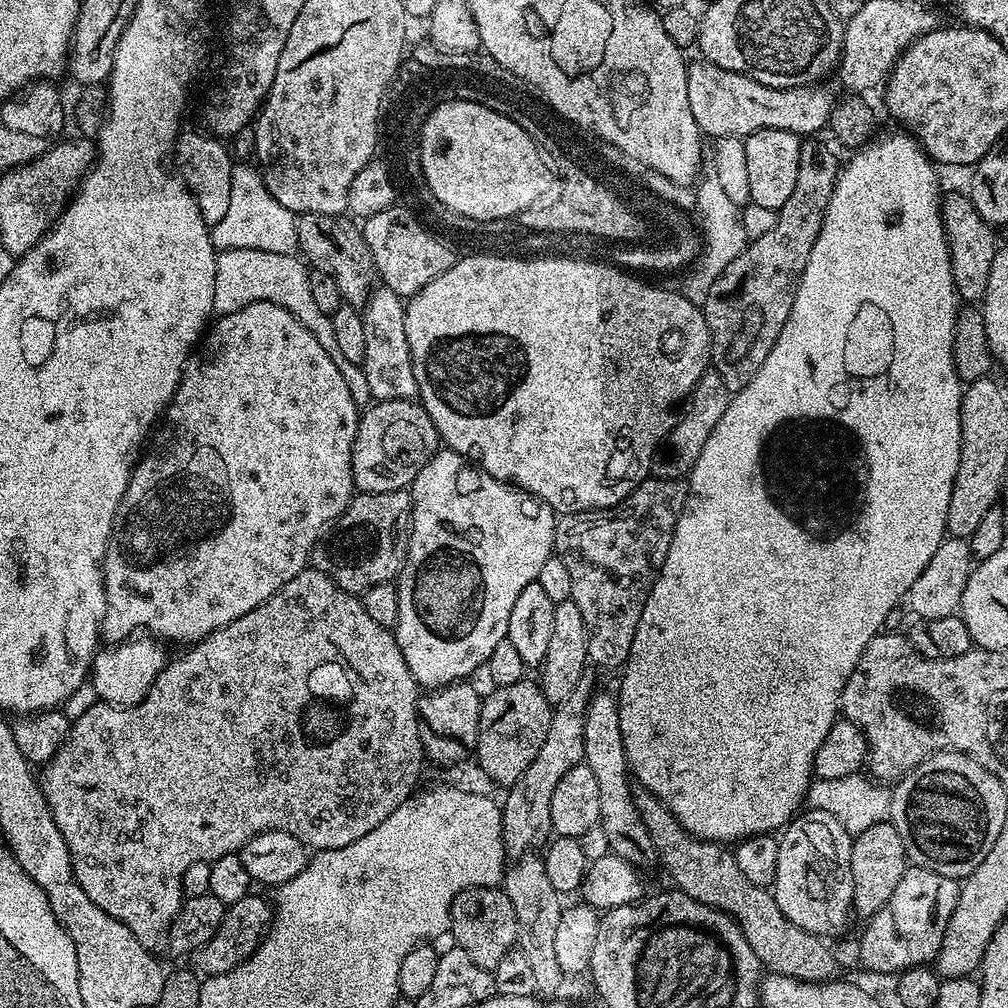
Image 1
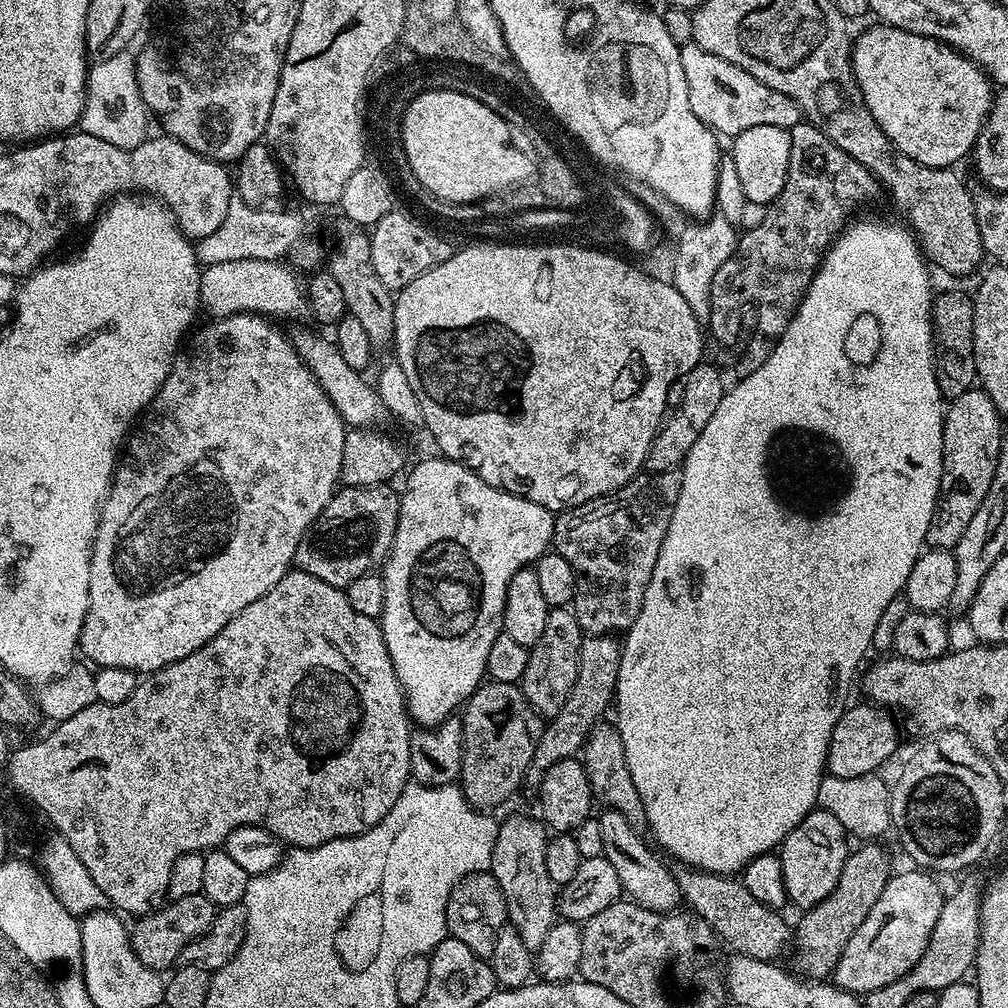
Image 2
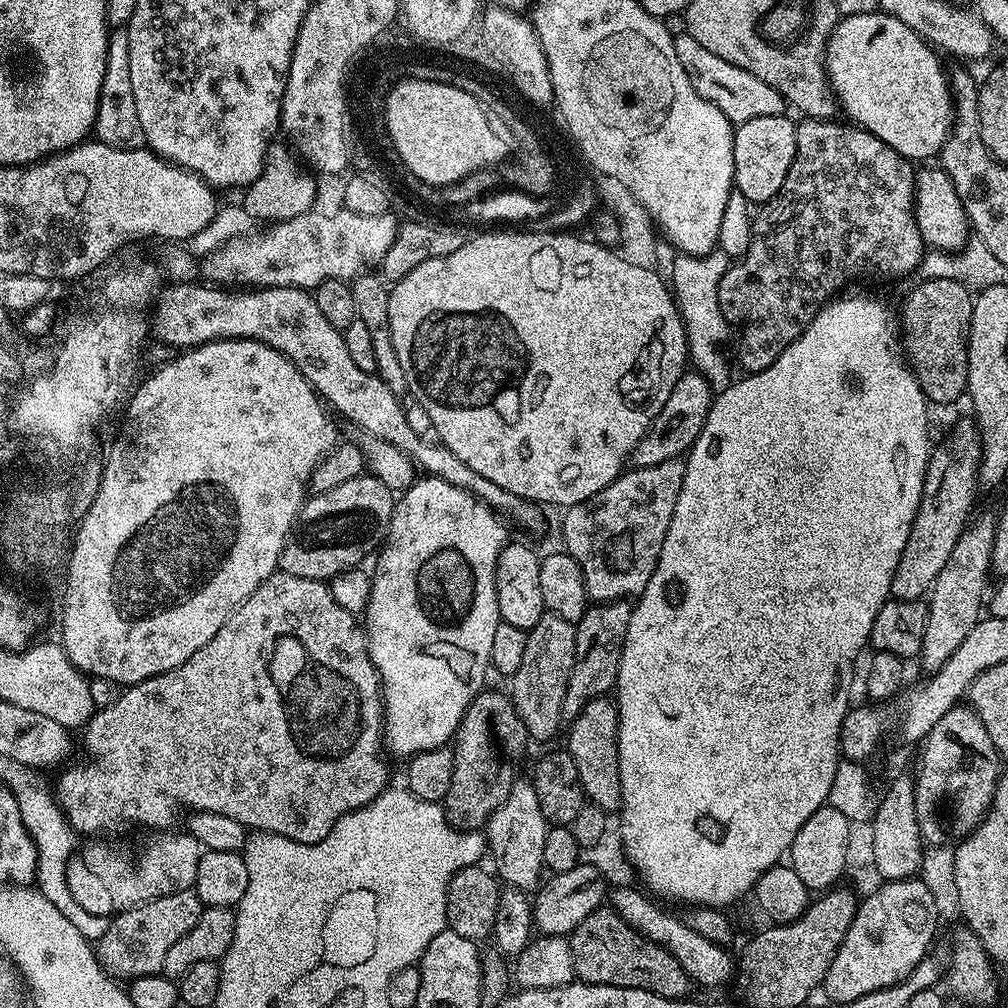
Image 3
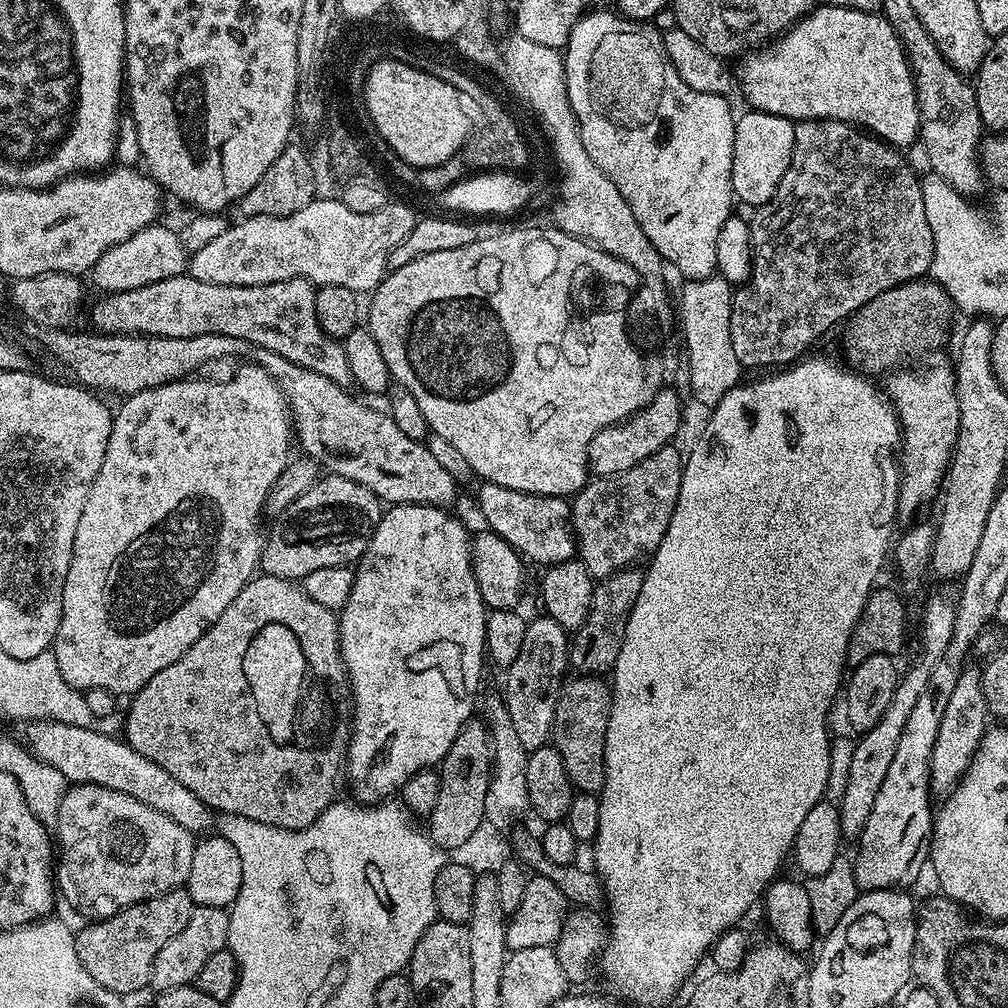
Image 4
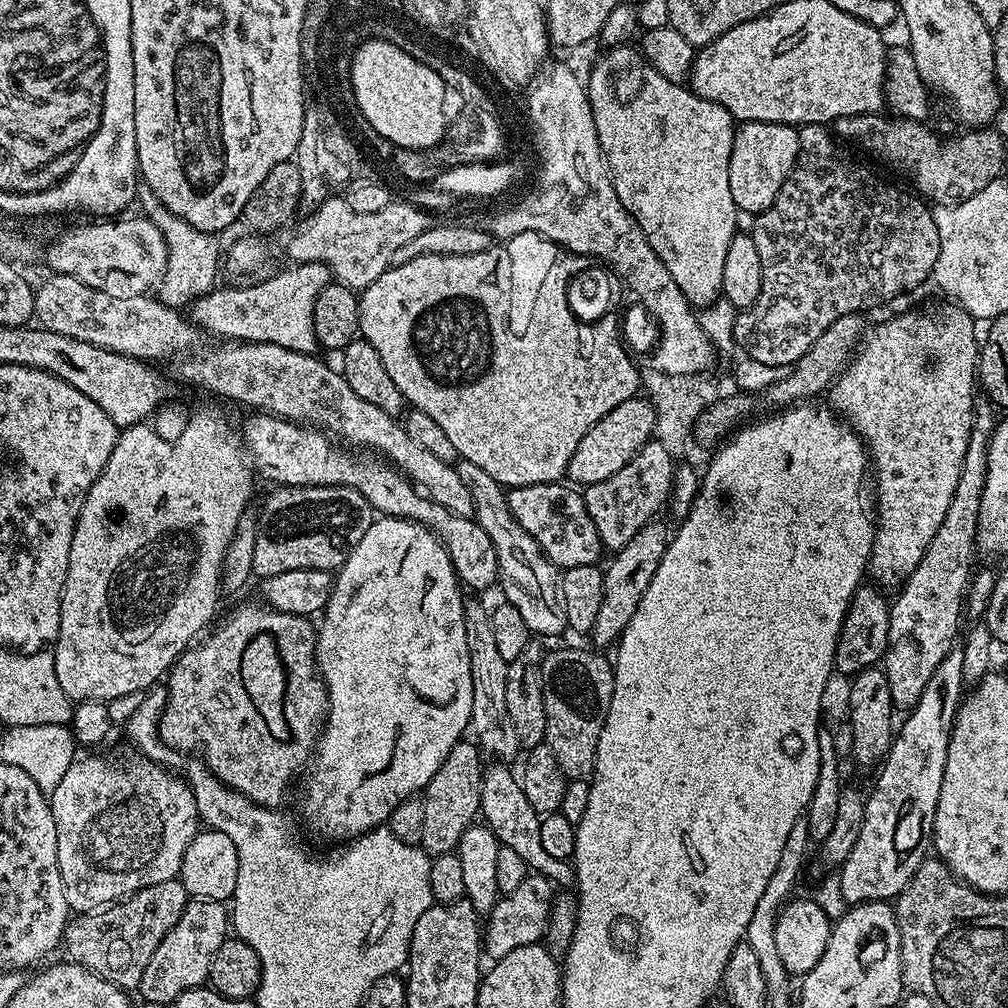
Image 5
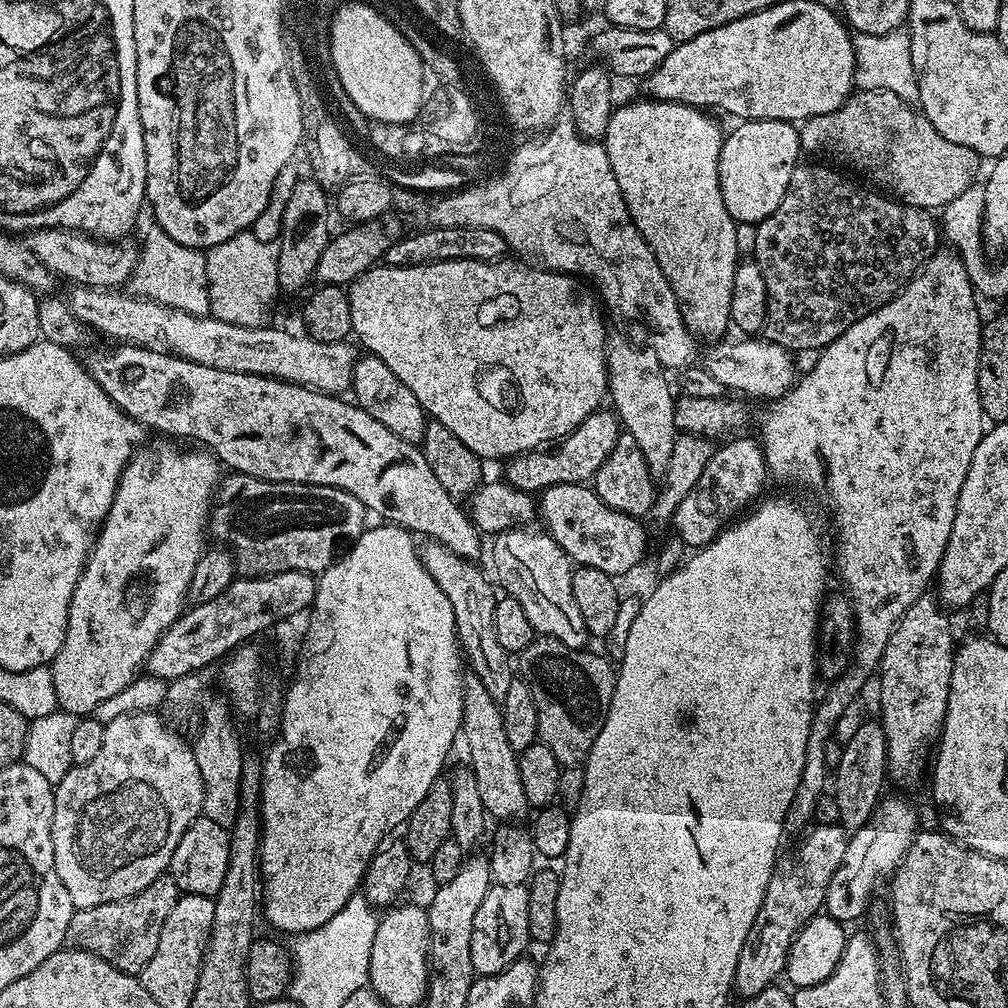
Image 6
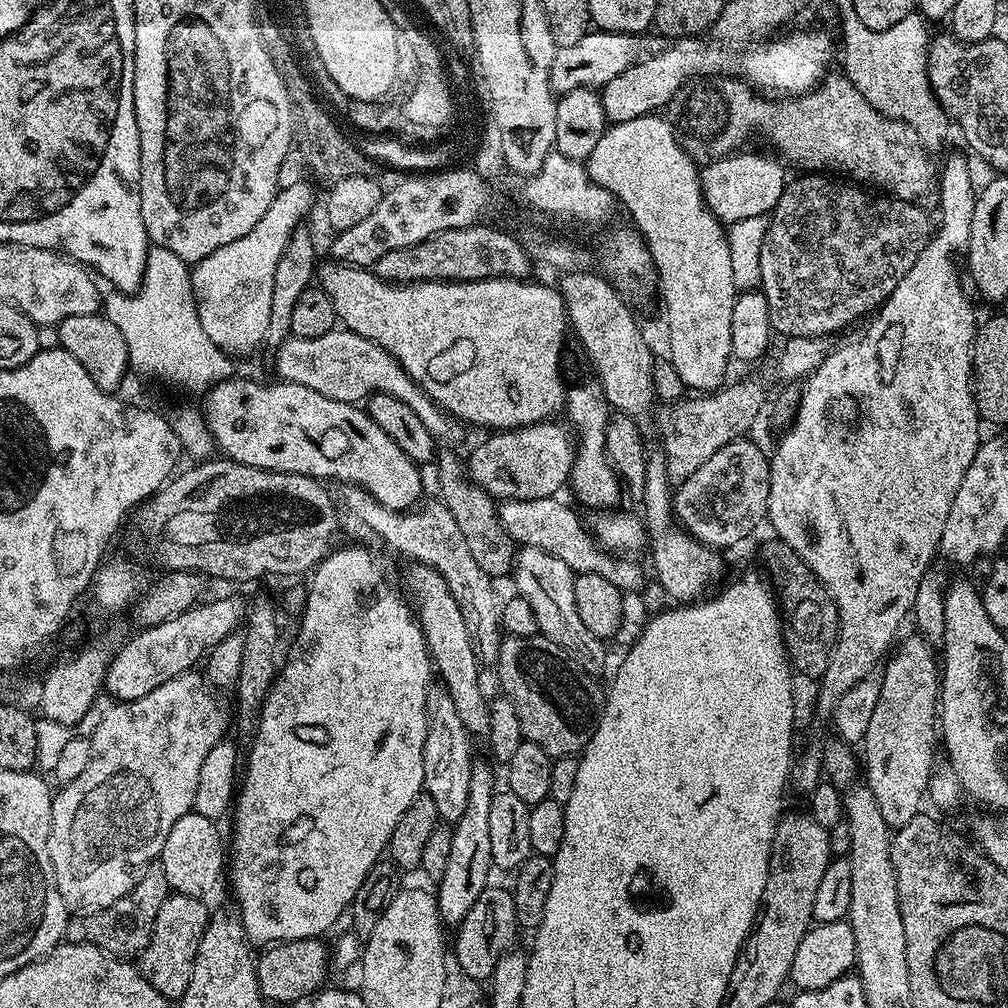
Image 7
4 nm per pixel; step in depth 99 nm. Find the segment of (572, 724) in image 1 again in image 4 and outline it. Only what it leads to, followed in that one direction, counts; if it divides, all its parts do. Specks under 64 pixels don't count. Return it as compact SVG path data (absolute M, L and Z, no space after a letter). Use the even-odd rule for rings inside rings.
M633 566L623 568L613 576L607 576L593 587L590 614L586 614L586 622L582 622L582 626L575 629L570 640L570 664L579 675L603 677L615 669L622 642L626 638L626 626L638 602L643 581L644 572Z

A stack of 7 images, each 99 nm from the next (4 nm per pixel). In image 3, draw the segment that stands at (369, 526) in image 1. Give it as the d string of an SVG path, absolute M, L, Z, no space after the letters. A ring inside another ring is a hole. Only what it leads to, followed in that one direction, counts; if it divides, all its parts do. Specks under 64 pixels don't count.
M371 474L350 478L350 482L334 486L334 490L309 495L284 544L279 571L294 574L294 578L328 582L346 570L363 565L364 559L381 547L393 507L393 489L387 488L377 476Z

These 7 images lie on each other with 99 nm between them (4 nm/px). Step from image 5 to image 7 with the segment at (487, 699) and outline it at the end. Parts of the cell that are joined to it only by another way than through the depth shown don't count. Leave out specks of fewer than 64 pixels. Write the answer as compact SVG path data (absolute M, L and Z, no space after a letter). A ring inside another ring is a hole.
M348 486L343 491L349 510L374 535L381 536L394 551L410 556L408 558L415 563L438 570L438 574L446 578L446 586L450 586L450 594L454 594L454 602L458 602L458 610L462 610L462 618L466 618L466 626L476 645L479 659L485 665L495 665L502 639L502 604L499 599L496 601L496 592L492 589L493 577L486 575L482 566L474 562L466 546L466 538L462 538L462 530L458 530L458 522L454 522L454 514L450 514L450 510L446 510L446 506L439 502L428 504L425 508L416 506L411 510L395 512L379 504L365 488Z

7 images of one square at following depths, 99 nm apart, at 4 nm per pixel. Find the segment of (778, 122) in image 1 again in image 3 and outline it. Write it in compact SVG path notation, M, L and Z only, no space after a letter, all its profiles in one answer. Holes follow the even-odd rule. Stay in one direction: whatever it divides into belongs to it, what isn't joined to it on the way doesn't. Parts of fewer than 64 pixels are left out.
M685 34L675 37L674 54L678 54L678 62L682 62L682 70L686 70L696 93L706 98L706 102L718 106L718 110L722 110L722 114L726 114L726 118L732 121L733 125L750 122L750 118L785 115L786 101L778 90L774 90L774 86L726 62L726 58L710 54L710 50L706 50L706 46L702 46L702 42L698 42L692 36Z

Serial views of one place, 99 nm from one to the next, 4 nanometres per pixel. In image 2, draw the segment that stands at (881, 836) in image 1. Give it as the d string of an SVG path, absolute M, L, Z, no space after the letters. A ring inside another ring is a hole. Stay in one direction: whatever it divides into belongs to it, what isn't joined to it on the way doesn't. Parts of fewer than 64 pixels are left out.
M864 842L859 846L861 848L853 847L849 851L846 862L842 866L842 874L838 878L838 886L834 886L834 890L825 900L818 902L813 908L807 909L801 915L804 917L801 918L800 925L797 928L795 925L794 948L796 944L797 964L795 967L805 977L824 980L835 973L838 962L842 958L842 950L846 950L846 942L850 942L850 938L854 938L858 926L862 926L862 922L866 922L866 914L870 914L874 902L878 902L878 897L882 894L882 890L886 890L886 882L894 874L892 860L888 857L887 850L880 845L880 842Z

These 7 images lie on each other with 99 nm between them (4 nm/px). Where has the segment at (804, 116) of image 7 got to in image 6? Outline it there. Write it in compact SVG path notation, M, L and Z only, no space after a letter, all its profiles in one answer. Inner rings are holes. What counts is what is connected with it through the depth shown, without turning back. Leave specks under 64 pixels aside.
M853 91L838 110L830 110L830 114L818 114L803 121L799 125L800 146L805 153L813 152L816 158L829 156L837 165L845 164L865 176L869 185L891 194L902 204L925 210L943 210L947 204L954 202L962 190L977 183L976 171L982 164L970 146L958 146L958 142L950 142L942 138L938 130L909 101L901 100L896 94L882 91Z

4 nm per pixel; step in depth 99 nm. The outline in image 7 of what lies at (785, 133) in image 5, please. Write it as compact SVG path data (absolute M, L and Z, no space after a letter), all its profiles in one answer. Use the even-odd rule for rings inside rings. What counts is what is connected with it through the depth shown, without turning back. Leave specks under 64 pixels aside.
M737 150L730 156L723 156L721 160L709 160L700 168L700 189L704 201L725 225L738 222L742 218L771 213L778 198L782 198L784 193L785 165L775 155L763 156L760 152L748 151Z

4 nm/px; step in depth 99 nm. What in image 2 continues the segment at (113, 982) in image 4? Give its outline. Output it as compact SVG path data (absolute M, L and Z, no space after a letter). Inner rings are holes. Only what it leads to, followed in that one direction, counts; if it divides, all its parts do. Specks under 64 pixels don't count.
M203 892L186 894L186 898L169 899L161 903L155 910L139 917L133 923L136 925L131 925L130 943L134 954L156 972L167 973L179 961L182 950L186 950L194 938L210 930L210 922L214 922L217 911L218 906L210 902L210 898L206 898Z

